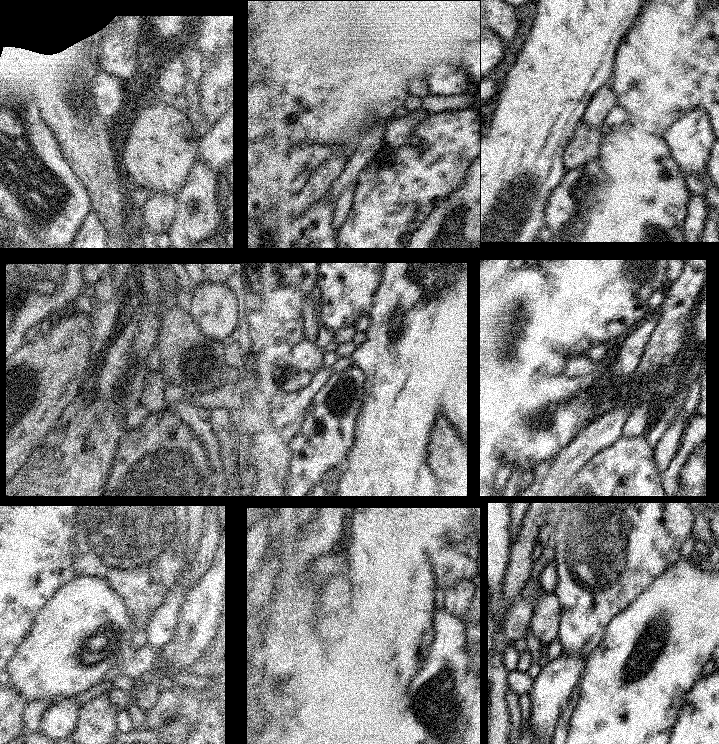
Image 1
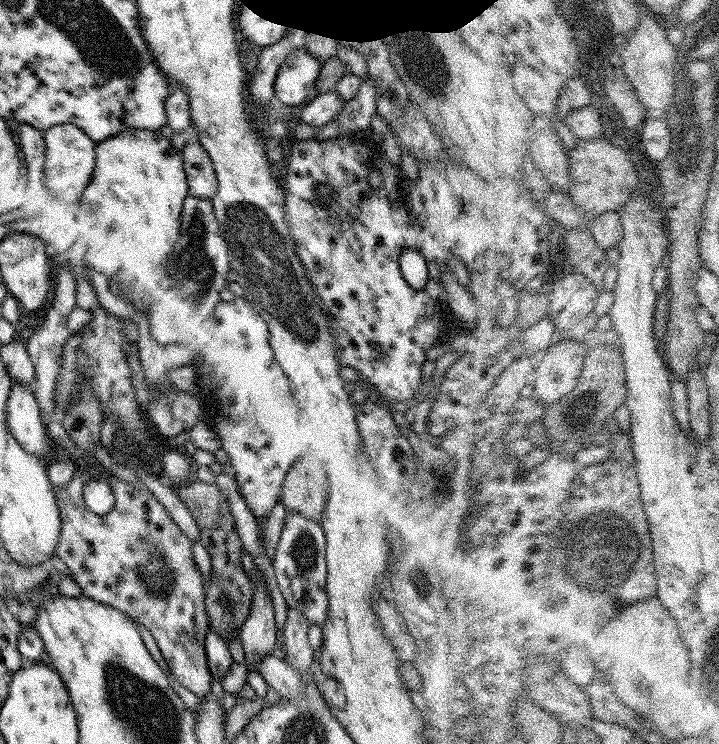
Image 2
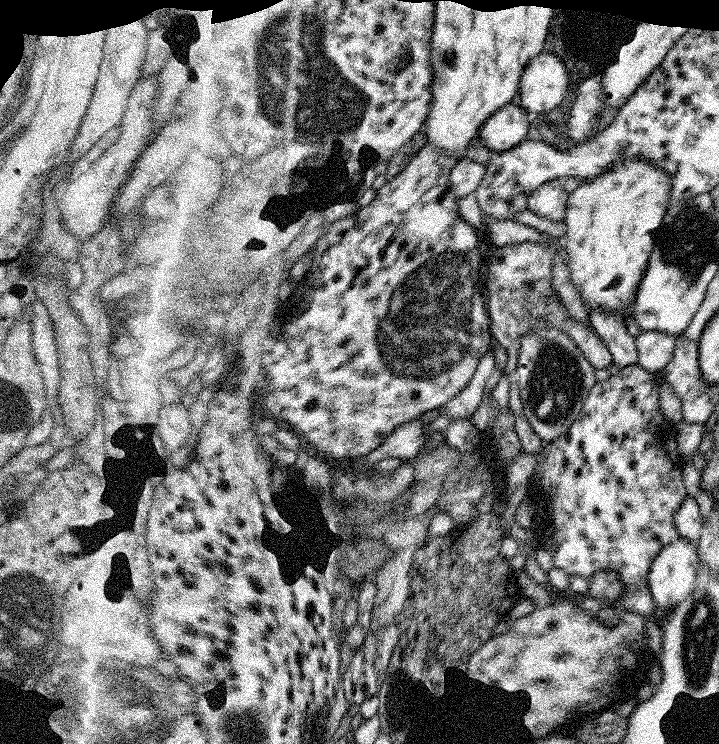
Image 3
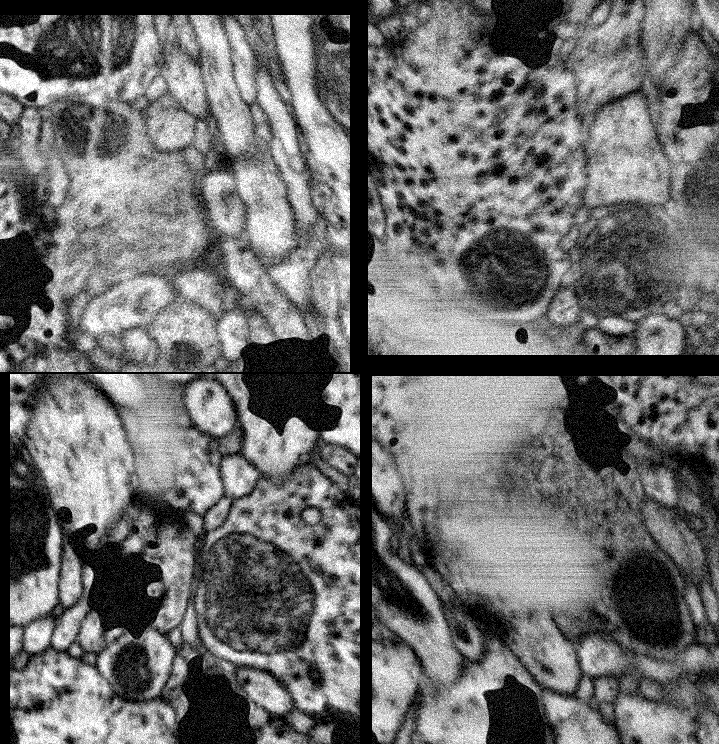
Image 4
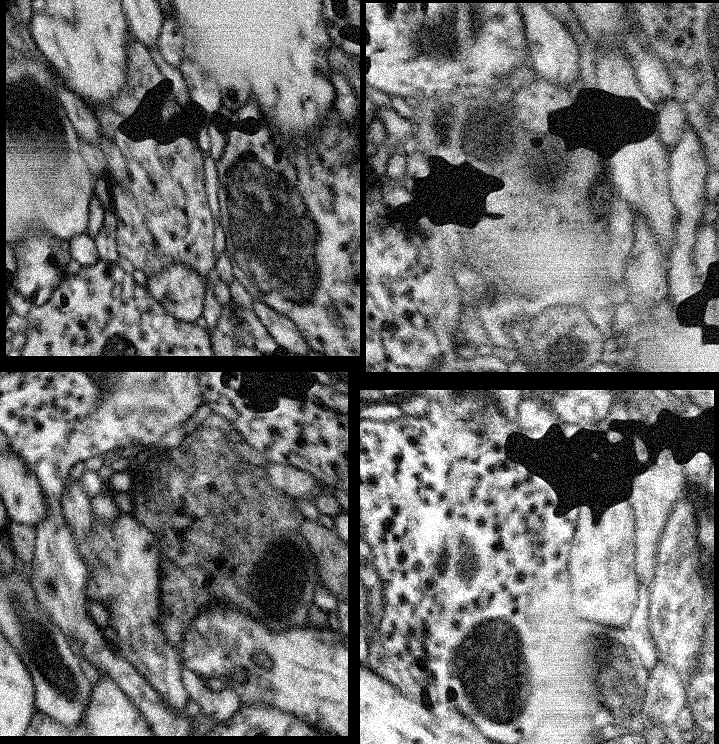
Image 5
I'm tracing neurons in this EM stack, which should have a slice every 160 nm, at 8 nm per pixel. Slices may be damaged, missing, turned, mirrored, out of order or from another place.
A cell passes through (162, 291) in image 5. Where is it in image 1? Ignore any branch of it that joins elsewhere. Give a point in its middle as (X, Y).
(571, 212)

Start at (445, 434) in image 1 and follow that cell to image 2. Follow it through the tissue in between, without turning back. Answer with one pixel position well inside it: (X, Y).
(306, 490)

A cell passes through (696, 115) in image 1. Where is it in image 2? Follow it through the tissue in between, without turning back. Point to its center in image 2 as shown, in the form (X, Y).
(70, 150)

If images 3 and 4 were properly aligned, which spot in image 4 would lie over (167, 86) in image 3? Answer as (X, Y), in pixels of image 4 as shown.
(214, 50)

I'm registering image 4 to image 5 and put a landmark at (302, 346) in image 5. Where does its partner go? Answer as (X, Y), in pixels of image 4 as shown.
(274, 693)

